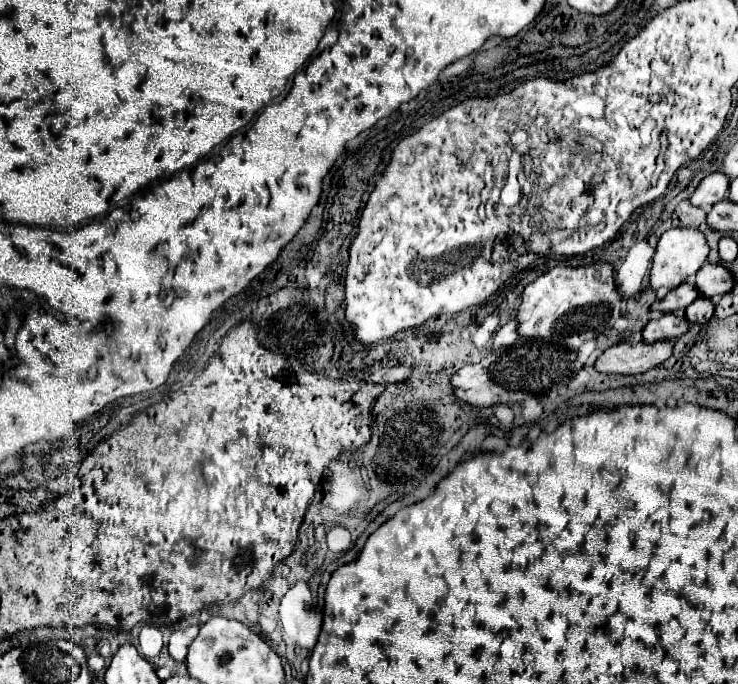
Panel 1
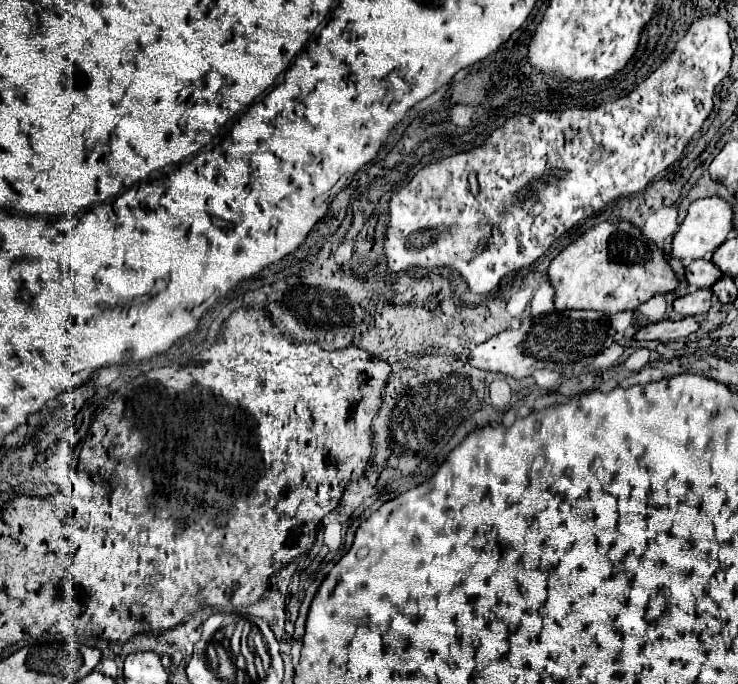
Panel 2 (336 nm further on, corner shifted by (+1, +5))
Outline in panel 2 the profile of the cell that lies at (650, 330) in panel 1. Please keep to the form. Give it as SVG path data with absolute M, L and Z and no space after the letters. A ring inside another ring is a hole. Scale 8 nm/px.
M692 290L690 294L676 298L674 300L674 312L678 312L680 316L696 316L696 314L706 314L710 308L710 290Z

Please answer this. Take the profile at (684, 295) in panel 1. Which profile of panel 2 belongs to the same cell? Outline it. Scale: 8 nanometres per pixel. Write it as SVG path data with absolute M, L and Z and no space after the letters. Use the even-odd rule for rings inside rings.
M698 260L698 262L688 264L684 268L684 274L686 274L686 282L692 288L710 288L722 276L722 272L718 272L718 268L706 260Z

